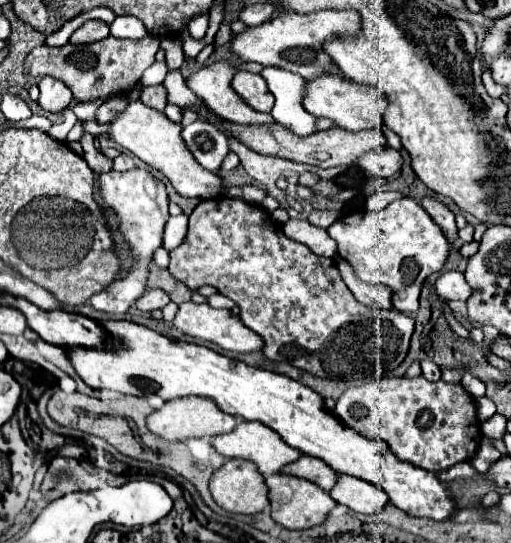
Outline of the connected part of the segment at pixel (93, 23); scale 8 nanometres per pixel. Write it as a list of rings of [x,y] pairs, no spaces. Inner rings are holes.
[[[86,20],[70,38],[70,44],[92,44],[110,36],[110,28],[102,20]]]

